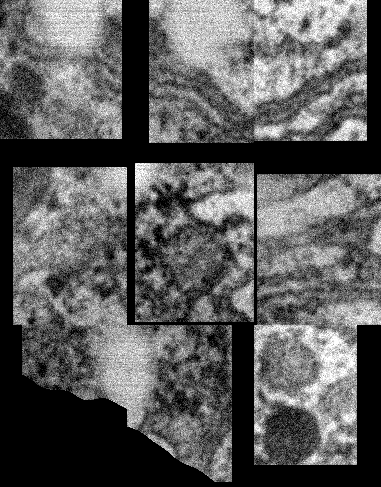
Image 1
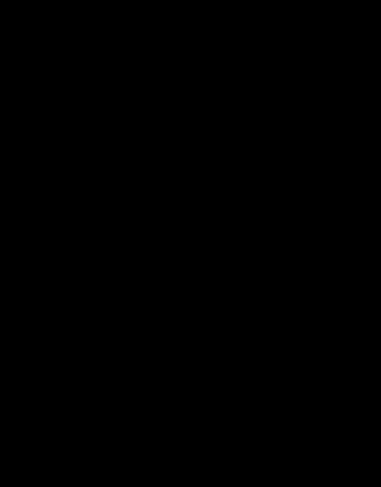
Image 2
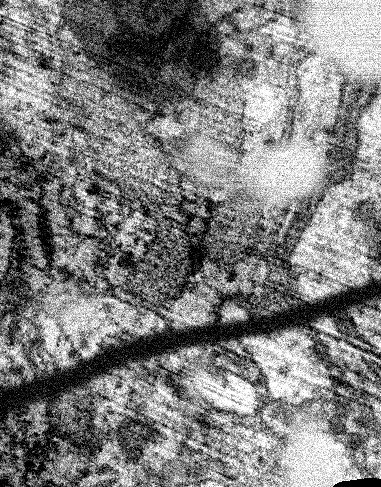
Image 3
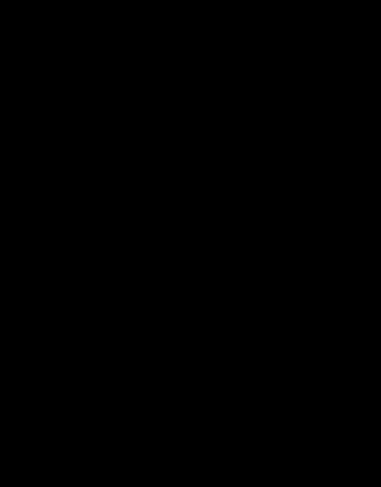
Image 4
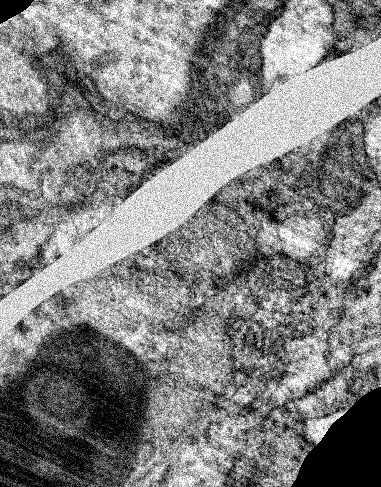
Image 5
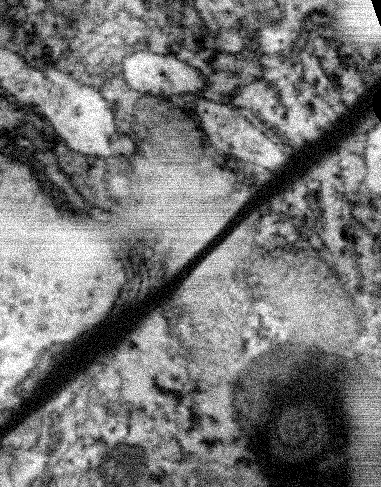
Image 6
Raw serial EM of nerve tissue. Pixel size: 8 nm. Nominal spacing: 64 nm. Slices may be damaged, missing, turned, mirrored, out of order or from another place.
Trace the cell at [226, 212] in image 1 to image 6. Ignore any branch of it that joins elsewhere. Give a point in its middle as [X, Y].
[83, 118]

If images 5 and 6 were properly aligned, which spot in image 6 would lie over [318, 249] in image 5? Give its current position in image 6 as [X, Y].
[237, 170]

